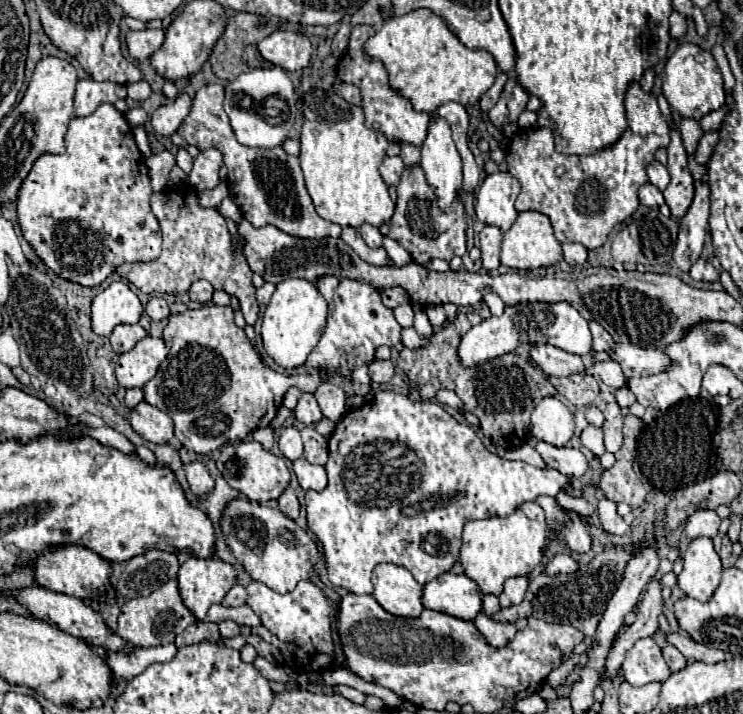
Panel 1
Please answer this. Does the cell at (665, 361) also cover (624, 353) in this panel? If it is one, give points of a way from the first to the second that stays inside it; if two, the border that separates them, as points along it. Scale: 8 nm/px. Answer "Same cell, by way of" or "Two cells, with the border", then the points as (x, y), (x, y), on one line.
Same cell, by way of (644, 361)

